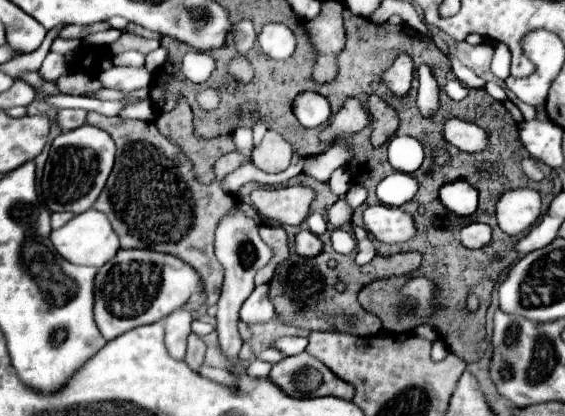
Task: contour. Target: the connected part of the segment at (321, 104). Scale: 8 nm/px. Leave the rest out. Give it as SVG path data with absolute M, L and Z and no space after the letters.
M303 92L293 102L293 113L305 128L317 128L331 116L329 100L317 92Z

